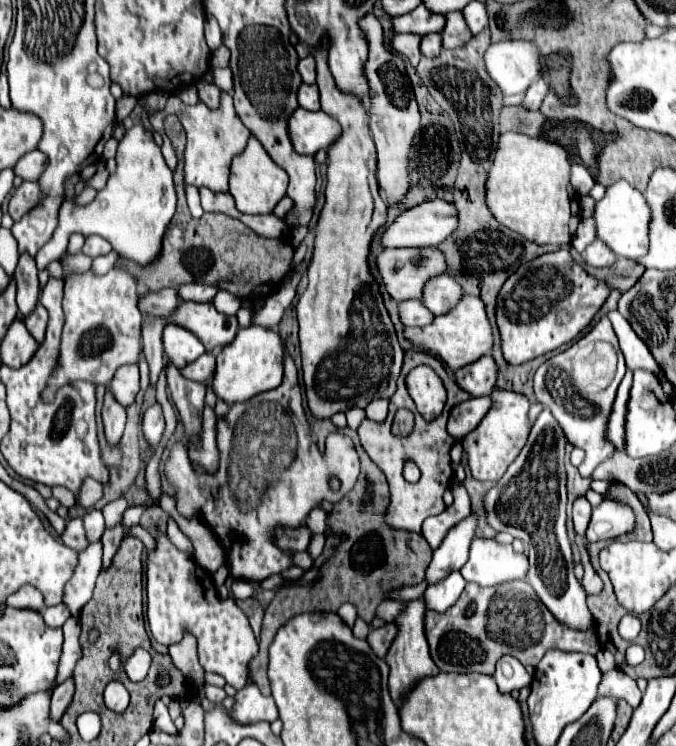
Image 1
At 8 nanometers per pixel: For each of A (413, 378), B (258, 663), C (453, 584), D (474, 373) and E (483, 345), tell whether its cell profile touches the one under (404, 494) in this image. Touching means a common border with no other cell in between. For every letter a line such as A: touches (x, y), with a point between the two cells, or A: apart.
A: touches (414, 401)
B: touches (388, 487)
C: apart
D: touches (459, 386)
E: touches (435, 357)

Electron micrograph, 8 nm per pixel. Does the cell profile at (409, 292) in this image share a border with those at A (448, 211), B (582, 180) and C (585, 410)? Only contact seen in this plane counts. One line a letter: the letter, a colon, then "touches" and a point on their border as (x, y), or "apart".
A: touches (411, 246)
B: apart
C: apart

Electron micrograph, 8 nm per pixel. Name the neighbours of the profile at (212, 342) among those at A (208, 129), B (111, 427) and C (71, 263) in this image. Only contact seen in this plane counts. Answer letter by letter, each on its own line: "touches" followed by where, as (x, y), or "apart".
A: apart
B: apart
C: apart

